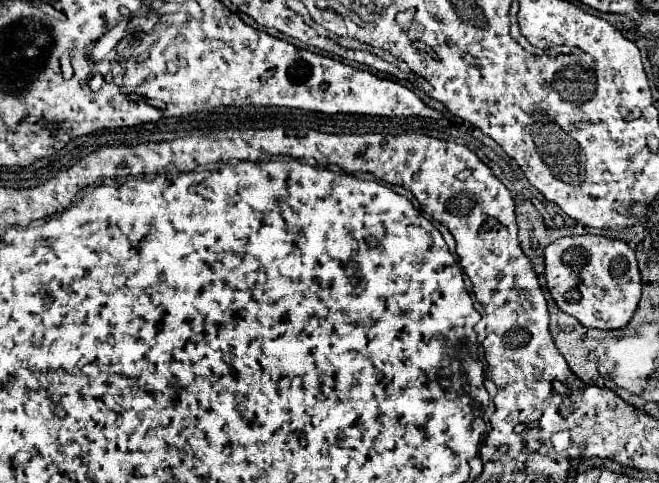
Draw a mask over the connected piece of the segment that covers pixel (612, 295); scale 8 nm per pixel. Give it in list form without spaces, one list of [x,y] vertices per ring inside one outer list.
[[[603,235],[561,237],[545,249],[547,289],[557,307],[585,327],[613,331],[623,329],[639,307],[641,275],[635,251],[623,239]]]

